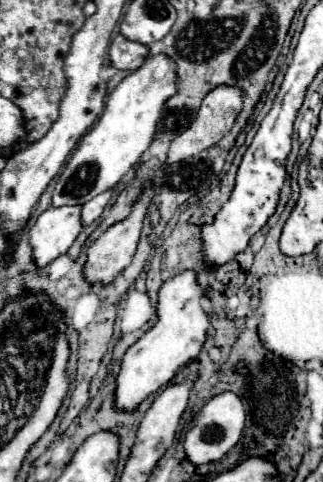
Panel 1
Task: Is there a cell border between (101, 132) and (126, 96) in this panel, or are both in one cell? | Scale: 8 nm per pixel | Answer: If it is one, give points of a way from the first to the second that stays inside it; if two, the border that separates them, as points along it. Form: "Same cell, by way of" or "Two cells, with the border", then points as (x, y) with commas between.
Same cell, by way of (116, 118)

